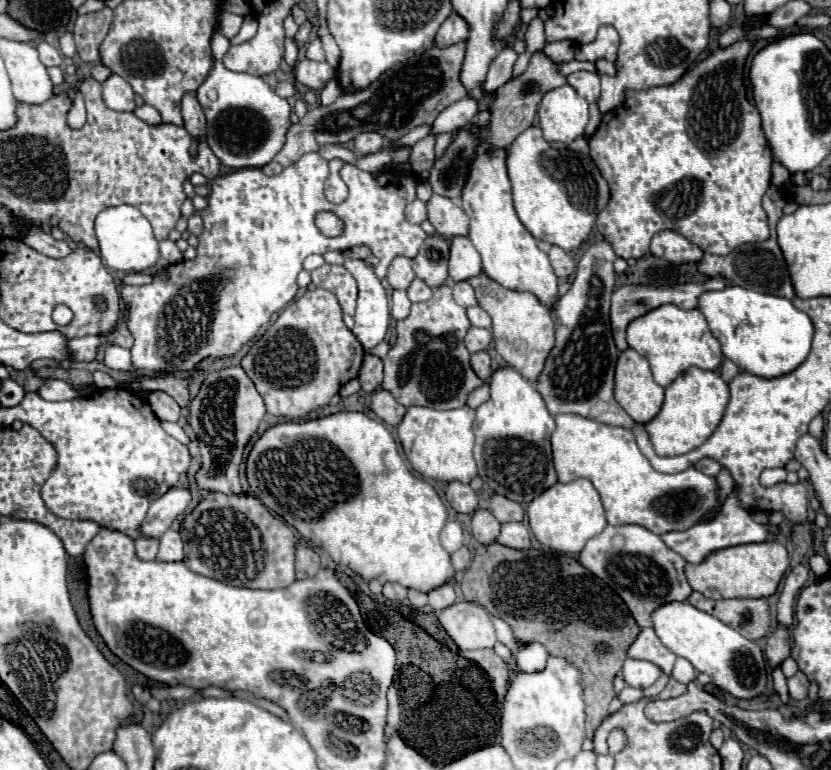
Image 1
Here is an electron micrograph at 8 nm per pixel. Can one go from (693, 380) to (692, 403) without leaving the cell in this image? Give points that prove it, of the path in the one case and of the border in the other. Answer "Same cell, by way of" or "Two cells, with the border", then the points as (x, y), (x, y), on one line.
Same cell, by way of (685, 396)

